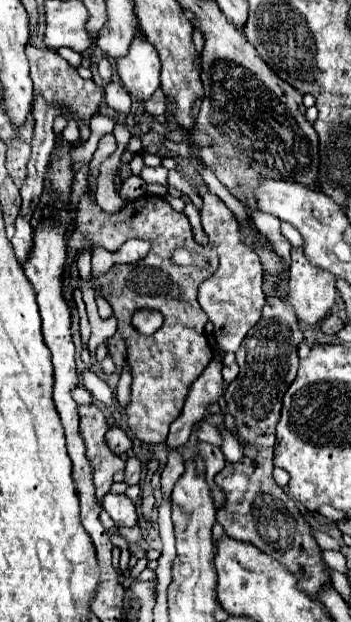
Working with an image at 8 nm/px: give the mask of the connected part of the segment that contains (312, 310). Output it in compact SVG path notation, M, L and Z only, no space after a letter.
M303 247L291 249L289 295L301 323L315 325L335 305L335 277L319 267L313 267L303 253Z

